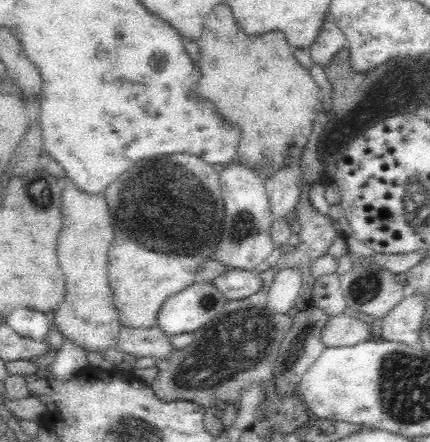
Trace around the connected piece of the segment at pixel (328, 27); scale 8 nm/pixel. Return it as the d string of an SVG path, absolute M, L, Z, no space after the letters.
M328 14L323 18L320 32L315 41L310 44L308 51L312 62L320 64L324 68L325 64L329 63L331 58L346 46L347 40L344 33Z

